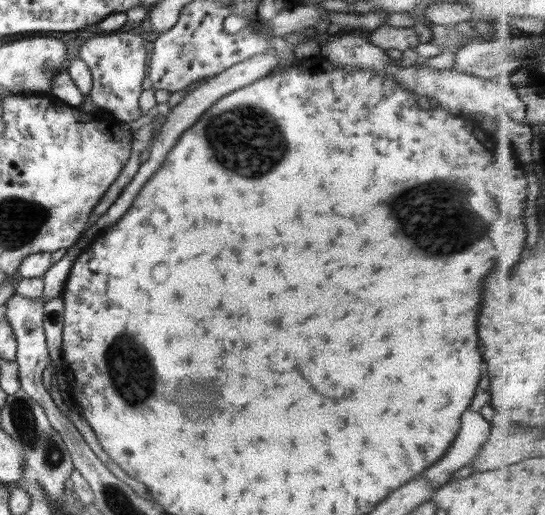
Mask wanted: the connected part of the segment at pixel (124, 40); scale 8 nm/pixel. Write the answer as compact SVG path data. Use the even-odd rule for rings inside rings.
M123 32L94 36L84 42L79 48L79 58L88 66L93 79L90 98L97 109L108 111L114 121L130 123L141 117L139 98L142 94L142 84L147 76L146 59L149 55L149 40L140 38L139 34Z

